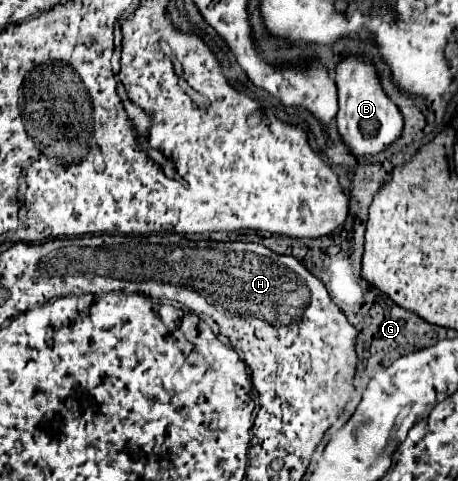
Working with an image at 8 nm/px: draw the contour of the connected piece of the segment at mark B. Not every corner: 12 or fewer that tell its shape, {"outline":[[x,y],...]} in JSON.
{"outline":[[361,55],[335,67],[337,127],[353,155],[379,153],[403,117]]}

